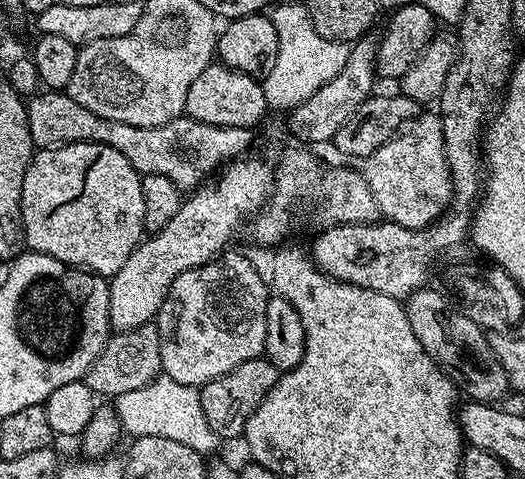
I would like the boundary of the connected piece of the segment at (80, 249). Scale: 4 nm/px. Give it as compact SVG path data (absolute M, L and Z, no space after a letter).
M71 142L65 146L50 146L37 149L32 156L30 168L26 168L26 180L22 180L22 224L24 225L24 240L29 251L54 256L54 260L62 260L67 266L75 266L82 270L91 270L93 274L100 274L103 278L112 279L130 260L130 256L136 251L145 237L144 229L144 205L142 204L142 175L118 152L118 148L110 148L110 144L94 144L93 142Z

